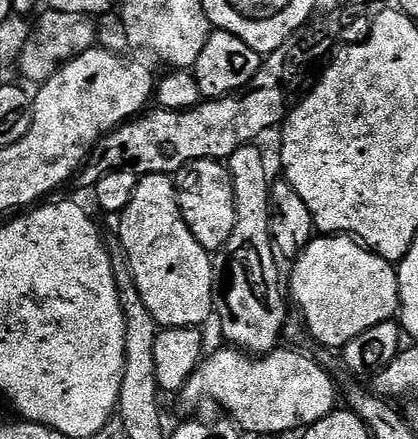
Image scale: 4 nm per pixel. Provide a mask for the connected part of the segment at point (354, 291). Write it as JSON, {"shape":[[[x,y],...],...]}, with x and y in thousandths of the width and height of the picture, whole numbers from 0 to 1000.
{"shape":[[[770,533],[744,547],[742,556],[701,595],[703,622],[689,629],[689,665],[713,690],[720,727],[734,759],[744,756],[780,797],[816,797],[852,761],[909,743],[909,733],[945,727],[955,718],[952,613],[916,583],[902,583],[854,544],[825,533]]]}

